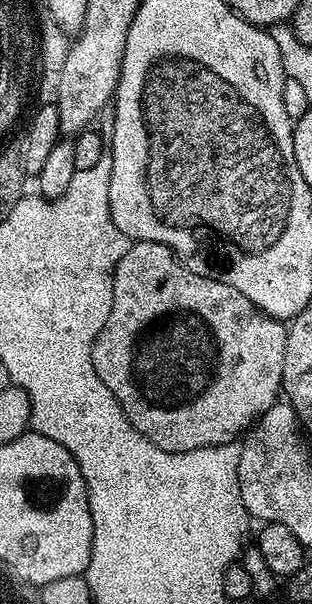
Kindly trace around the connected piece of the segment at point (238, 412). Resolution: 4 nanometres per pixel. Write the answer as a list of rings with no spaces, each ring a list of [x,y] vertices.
[[[145,239],[133,242],[129,246],[126,257],[118,261],[118,265],[112,274],[112,308],[110,317],[106,317],[106,325],[102,333],[94,341],[92,360],[98,377],[102,377],[102,385],[114,393],[118,405],[126,413],[126,417],[158,449],[167,451],[189,451],[190,449],[202,449],[203,447],[217,447],[223,443],[239,440],[259,419],[266,409],[270,409],[281,398],[283,381],[283,354],[286,353],[286,341],[288,332],[285,324],[279,319],[272,319],[269,315],[259,311],[238,289],[233,289],[222,281],[214,281],[210,277],[202,277],[180,262],[180,258],[166,245],[146,241]]]

